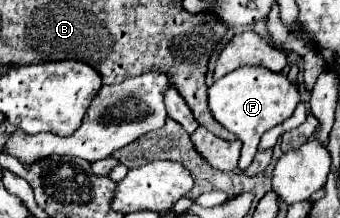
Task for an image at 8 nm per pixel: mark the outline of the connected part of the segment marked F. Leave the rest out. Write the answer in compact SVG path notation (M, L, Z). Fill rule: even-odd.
M239 67L231 71L229 75L217 79L209 89L209 109L211 115L231 133L235 133L243 147L241 147L241 159L239 169L247 169L257 153L259 139L265 131L271 127L283 123L287 117L293 115L297 103L299 103L299 89L297 85L289 83L283 73L265 71L261 67Z

